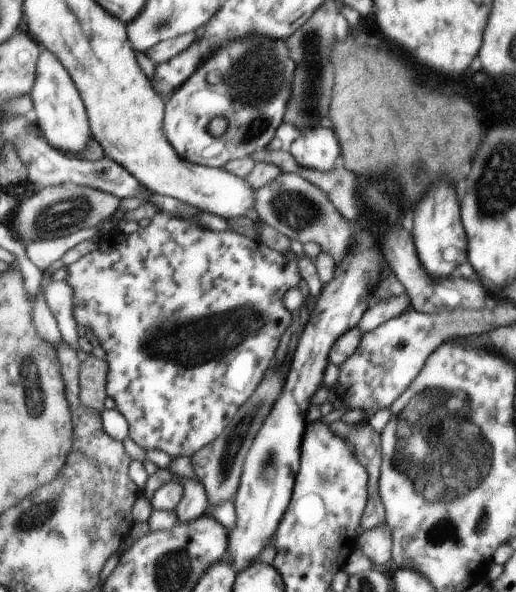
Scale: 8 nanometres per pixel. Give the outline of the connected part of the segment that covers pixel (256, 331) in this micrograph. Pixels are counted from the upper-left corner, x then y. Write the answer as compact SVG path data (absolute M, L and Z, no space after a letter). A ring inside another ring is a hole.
M158 210L145 227L139 227L128 235L122 235L122 241L118 239L118 243L116 239L109 239L106 236L100 238L96 249L67 265L64 281L73 291L75 322L83 327L90 327L104 350L108 362L107 394L114 401L115 408L125 417L127 436L145 451L158 450L170 458L177 455L189 458L200 448L214 441L230 423L240 405L252 395L262 376L273 369L270 361L278 347L280 335L286 331L286 327L290 327L288 325L290 312L282 305L282 295L294 285L304 287L297 265L286 261L277 251L272 251L266 245L258 243L258 239L248 239L230 230L217 232L201 228L184 218L166 214L162 210ZM176 307L178 307L178 317L172 317Z

